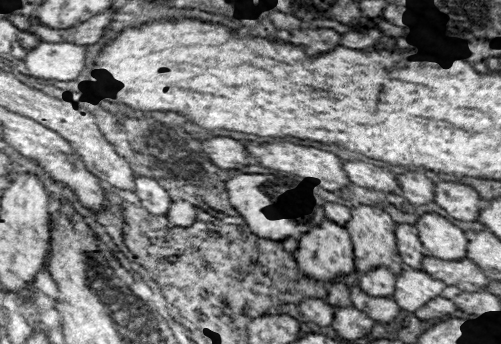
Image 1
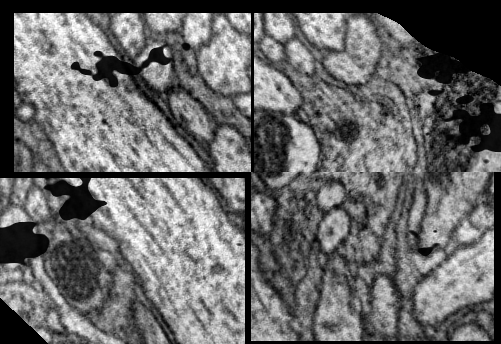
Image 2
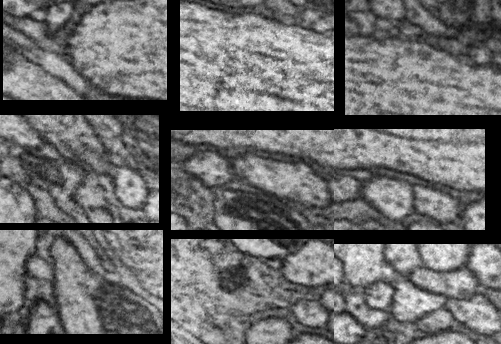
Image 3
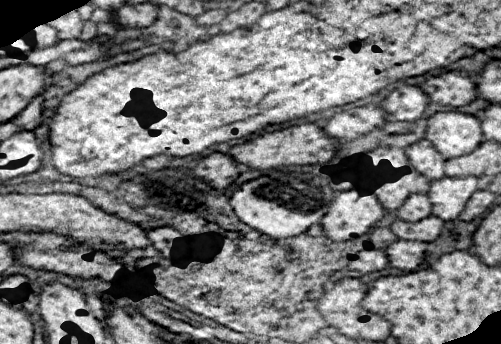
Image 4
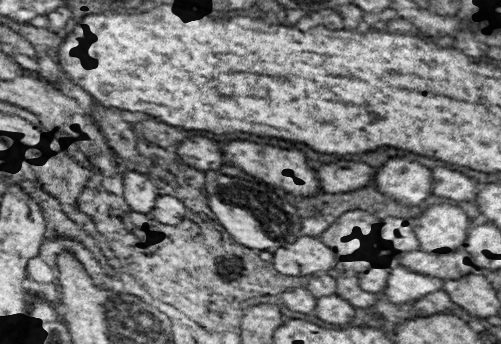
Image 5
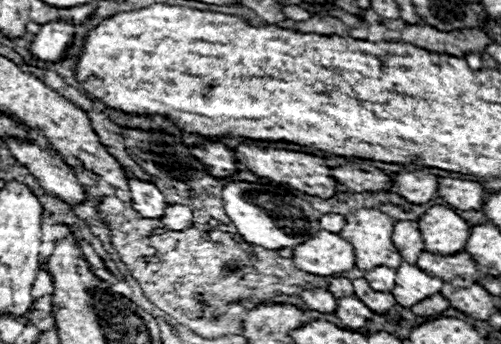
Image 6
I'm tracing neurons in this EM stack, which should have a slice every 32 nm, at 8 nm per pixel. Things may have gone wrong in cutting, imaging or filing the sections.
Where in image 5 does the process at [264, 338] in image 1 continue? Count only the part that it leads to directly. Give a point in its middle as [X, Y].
[259, 323]

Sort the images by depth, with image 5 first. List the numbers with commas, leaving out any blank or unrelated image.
5, 3, 2, 6, 4, 1

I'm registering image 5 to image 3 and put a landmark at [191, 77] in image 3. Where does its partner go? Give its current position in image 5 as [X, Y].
[182, 83]

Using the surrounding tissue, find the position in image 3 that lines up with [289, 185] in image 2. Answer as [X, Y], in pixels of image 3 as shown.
[214, 206]

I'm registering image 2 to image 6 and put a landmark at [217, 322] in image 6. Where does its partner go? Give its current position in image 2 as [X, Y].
[384, 90]

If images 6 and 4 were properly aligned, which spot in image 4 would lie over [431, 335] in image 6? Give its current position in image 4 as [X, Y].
[491, 229]

